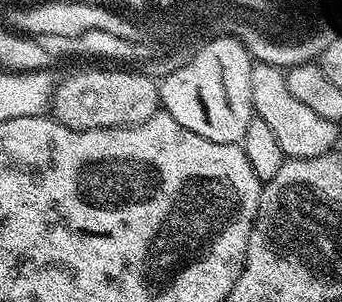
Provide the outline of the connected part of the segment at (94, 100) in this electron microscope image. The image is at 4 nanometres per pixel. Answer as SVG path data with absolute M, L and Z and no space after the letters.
M85 69L54 88L52 116L72 129L126 129L142 125L159 111L161 90L154 78L140 71L123 69Z

